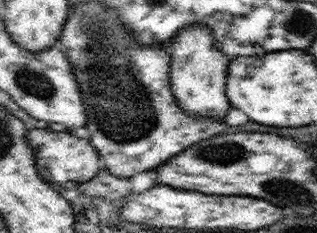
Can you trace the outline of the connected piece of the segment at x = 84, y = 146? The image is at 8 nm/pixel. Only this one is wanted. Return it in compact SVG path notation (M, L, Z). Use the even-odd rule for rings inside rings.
M29 129L27 143L31 145L39 173L41 173L43 181L47 181L47 183L60 183L62 186L63 183L65 186L71 184L67 181L83 183L83 181L93 179L99 171L99 155L87 139L75 137L71 133L55 133L51 129Z

